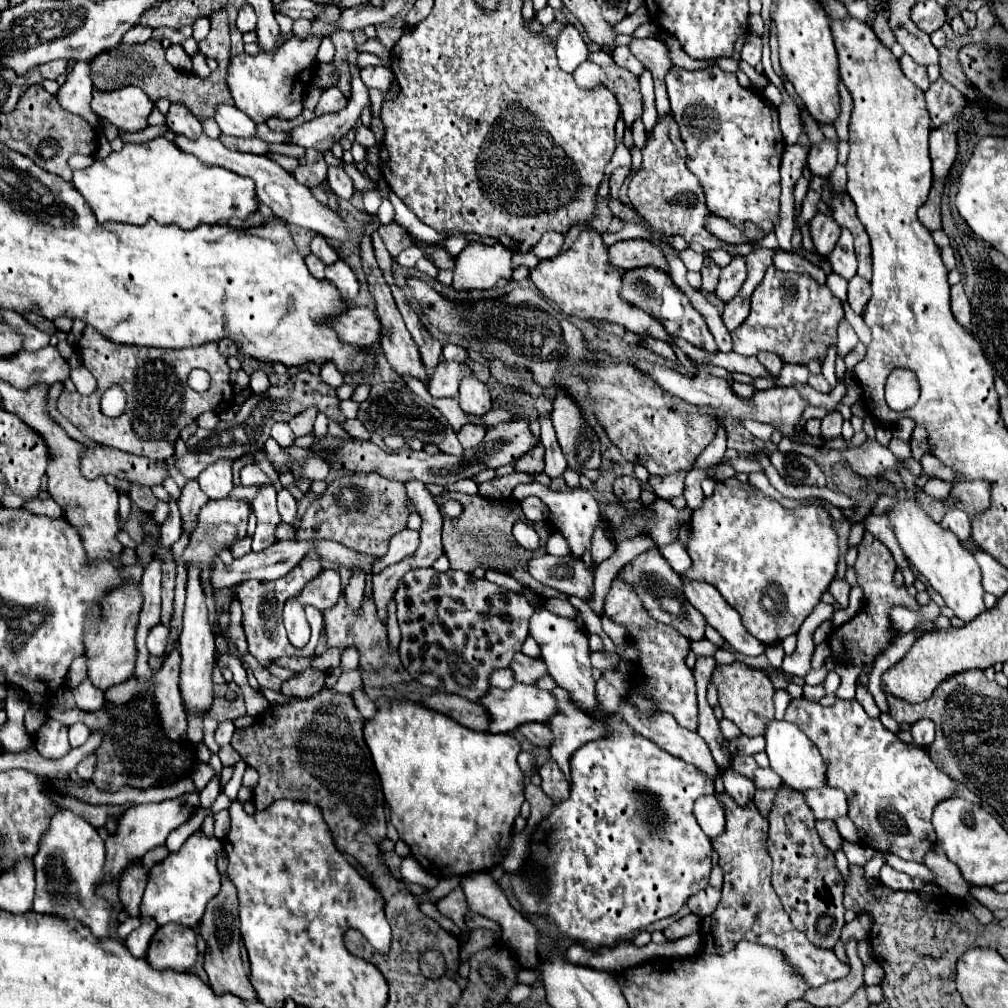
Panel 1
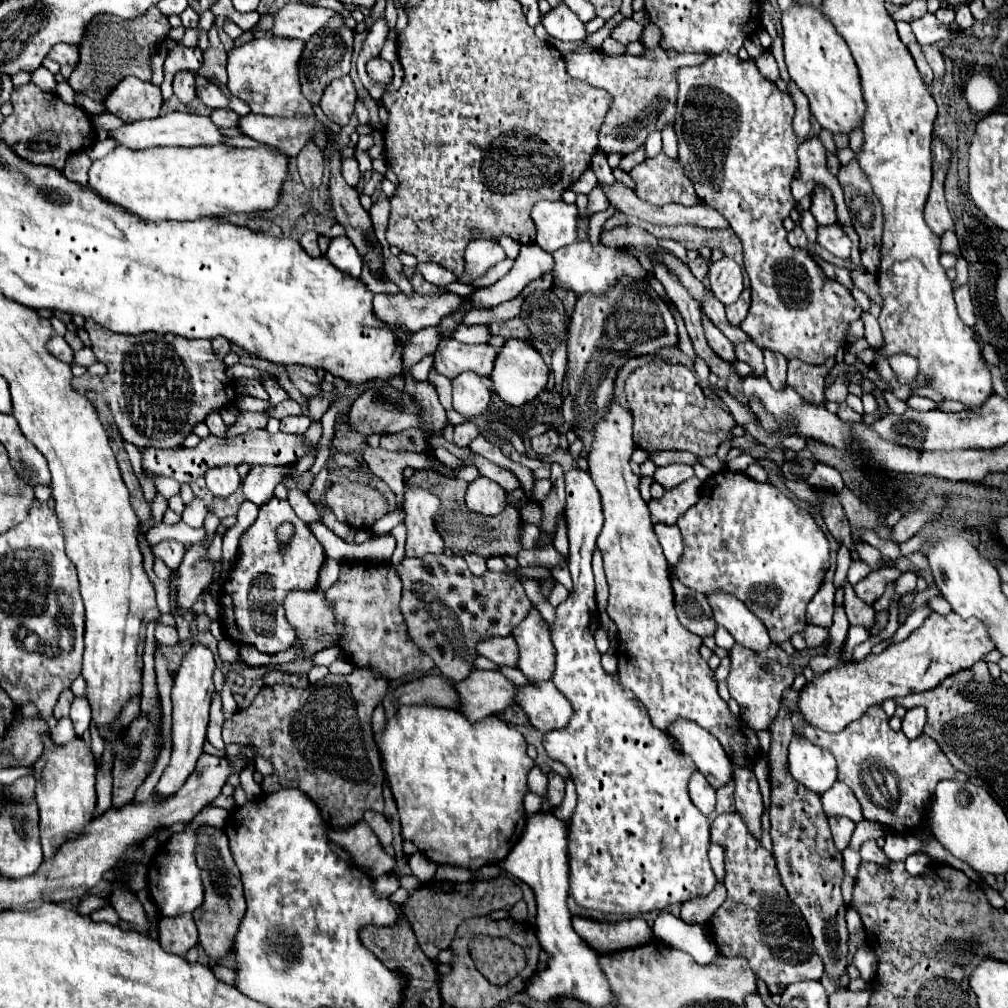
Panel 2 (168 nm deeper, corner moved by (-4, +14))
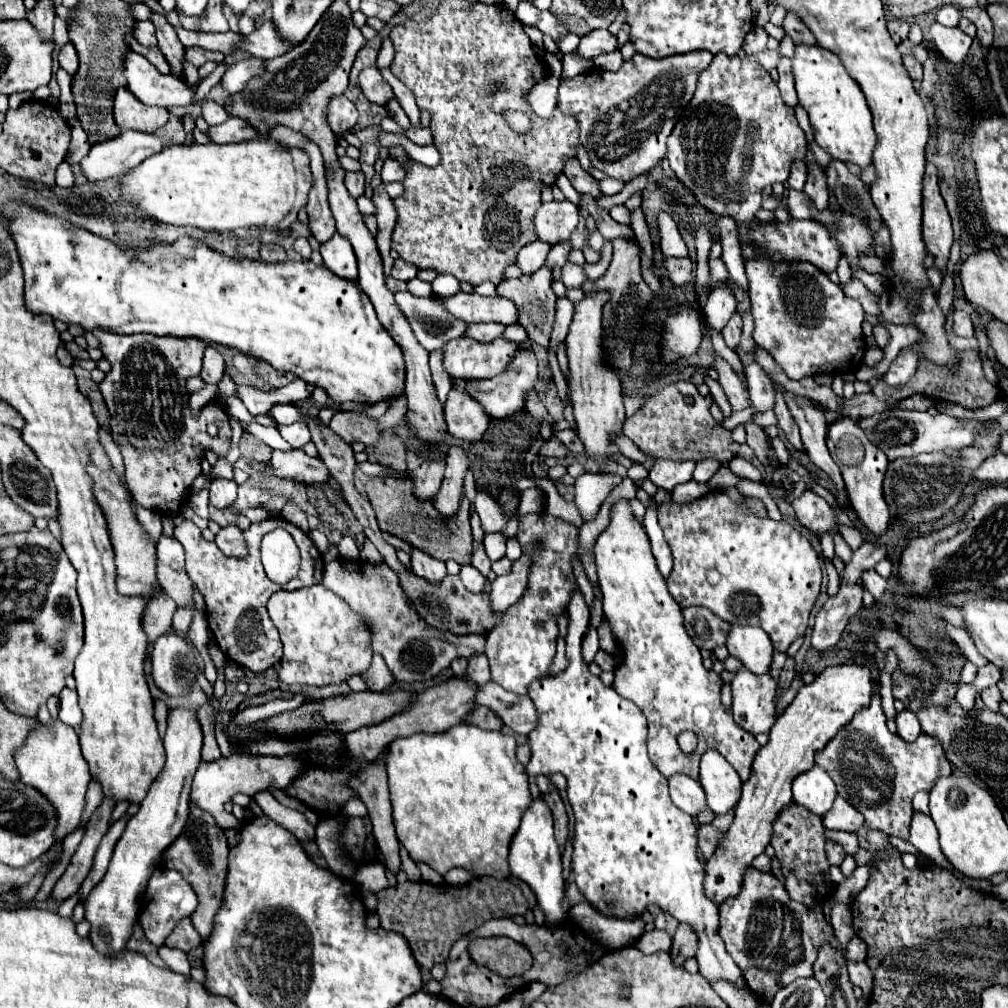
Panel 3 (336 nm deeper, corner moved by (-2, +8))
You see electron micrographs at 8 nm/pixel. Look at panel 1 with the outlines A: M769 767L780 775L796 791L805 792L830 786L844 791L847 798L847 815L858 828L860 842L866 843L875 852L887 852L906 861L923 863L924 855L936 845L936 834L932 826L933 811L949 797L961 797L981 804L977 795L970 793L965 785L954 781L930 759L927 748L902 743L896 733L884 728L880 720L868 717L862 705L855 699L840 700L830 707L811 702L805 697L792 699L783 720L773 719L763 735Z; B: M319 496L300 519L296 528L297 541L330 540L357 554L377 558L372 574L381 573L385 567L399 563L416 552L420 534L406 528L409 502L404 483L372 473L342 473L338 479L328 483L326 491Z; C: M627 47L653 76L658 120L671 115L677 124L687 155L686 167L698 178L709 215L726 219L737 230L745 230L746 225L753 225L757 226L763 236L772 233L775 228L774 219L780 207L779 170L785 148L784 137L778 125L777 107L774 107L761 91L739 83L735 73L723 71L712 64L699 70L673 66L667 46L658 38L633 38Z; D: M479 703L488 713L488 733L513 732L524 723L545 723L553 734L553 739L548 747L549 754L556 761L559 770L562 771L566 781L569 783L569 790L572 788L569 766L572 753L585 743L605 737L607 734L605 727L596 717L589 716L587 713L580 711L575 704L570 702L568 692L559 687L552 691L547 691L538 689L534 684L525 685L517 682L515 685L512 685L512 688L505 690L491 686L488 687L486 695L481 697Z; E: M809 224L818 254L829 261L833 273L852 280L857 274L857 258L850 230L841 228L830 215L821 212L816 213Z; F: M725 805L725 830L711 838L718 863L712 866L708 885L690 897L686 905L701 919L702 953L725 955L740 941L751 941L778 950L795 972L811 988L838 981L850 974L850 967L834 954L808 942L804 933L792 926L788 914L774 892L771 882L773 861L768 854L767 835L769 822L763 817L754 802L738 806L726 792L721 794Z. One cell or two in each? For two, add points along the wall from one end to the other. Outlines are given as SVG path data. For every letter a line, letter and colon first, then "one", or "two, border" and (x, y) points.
A: two, border (783, 720), (786, 719), (789, 722), (793, 722), (816, 747), (826, 768), (827, 785)
B: two, border (406, 528), (397, 532), (388, 541), (387, 551), (377, 558)
C: two, border (673, 66), (664, 75), (670, 114)
D: two, border (551, 691), (556, 710), (544, 722)
E: two, border (841, 228), (839, 236), (824, 258)
F: two, border (718, 864), (722, 872), (720, 899), (712, 912), (701, 920)

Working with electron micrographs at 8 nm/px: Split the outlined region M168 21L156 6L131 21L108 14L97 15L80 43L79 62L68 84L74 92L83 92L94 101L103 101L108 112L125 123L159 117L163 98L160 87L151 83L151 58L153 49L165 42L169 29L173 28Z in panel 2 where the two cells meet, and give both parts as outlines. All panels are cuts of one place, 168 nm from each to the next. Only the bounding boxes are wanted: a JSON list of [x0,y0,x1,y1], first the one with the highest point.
[[68,6,173,102],[103,76,163,123]]

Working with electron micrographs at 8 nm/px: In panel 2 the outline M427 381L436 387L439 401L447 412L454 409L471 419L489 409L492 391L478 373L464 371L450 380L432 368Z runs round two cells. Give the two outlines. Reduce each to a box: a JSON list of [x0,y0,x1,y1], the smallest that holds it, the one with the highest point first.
[[427,369,453,411],[451,371,491,419]]

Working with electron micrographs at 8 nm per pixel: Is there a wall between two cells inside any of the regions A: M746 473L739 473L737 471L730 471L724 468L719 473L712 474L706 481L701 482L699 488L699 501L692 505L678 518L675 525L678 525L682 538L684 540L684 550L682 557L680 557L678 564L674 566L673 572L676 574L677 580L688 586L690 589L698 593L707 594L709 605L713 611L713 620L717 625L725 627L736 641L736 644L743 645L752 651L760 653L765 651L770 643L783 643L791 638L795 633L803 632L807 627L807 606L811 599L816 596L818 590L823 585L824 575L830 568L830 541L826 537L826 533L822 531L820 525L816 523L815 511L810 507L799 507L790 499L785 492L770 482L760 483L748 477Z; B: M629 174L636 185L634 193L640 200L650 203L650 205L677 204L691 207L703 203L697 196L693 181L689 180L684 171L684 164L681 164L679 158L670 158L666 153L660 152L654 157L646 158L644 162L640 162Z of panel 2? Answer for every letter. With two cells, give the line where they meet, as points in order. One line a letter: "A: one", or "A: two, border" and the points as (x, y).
A: two, border (707, 594), (711, 590), (719, 589), (737, 596), (765, 626), (768, 636), (773, 641)
B: one

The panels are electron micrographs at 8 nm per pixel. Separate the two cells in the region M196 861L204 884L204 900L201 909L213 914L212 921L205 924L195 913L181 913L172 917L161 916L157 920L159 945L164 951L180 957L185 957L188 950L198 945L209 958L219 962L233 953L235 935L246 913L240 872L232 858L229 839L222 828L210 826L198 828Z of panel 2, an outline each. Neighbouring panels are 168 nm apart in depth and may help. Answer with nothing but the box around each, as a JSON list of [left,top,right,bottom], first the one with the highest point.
[[194,826,246,962],[157,913,199,957]]

